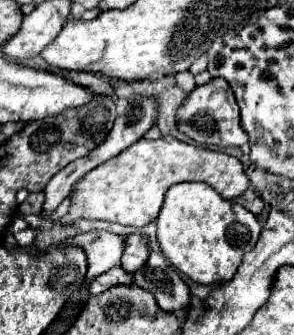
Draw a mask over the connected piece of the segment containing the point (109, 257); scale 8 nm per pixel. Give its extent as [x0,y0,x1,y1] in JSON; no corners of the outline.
[64,231,124,279]

